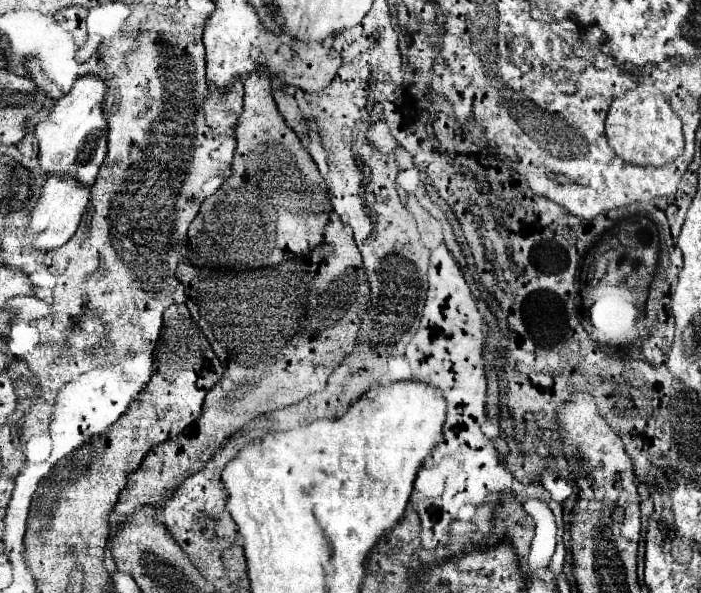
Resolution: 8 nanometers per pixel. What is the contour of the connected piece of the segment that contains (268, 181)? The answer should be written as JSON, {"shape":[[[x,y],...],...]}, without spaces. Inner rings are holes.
{"shape":[[[257,69],[251,71],[243,79],[245,87],[245,103],[243,113],[239,115],[235,137],[237,147],[231,163],[231,175],[225,179],[223,187],[219,187],[211,197],[201,203],[201,209],[193,223],[189,225],[189,253],[187,261],[191,265],[227,265],[233,269],[257,269],[257,267],[271,267],[291,257],[309,255],[323,241],[323,227],[329,221],[331,201],[329,189],[317,171],[315,161],[311,159],[309,151],[301,145],[299,137],[285,125],[283,117],[277,111],[271,93],[269,71]],[[273,247],[289,247],[283,249],[281,257],[273,257]]]}

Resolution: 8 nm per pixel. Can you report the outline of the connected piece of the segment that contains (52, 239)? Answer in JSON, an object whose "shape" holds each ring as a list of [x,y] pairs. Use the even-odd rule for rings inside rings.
{"shape":[[[49,177],[31,211],[31,217],[25,229],[25,243],[37,251],[51,251],[65,245],[77,231],[87,201],[89,201],[89,189],[81,187],[79,183],[73,183],[71,179]]]}

